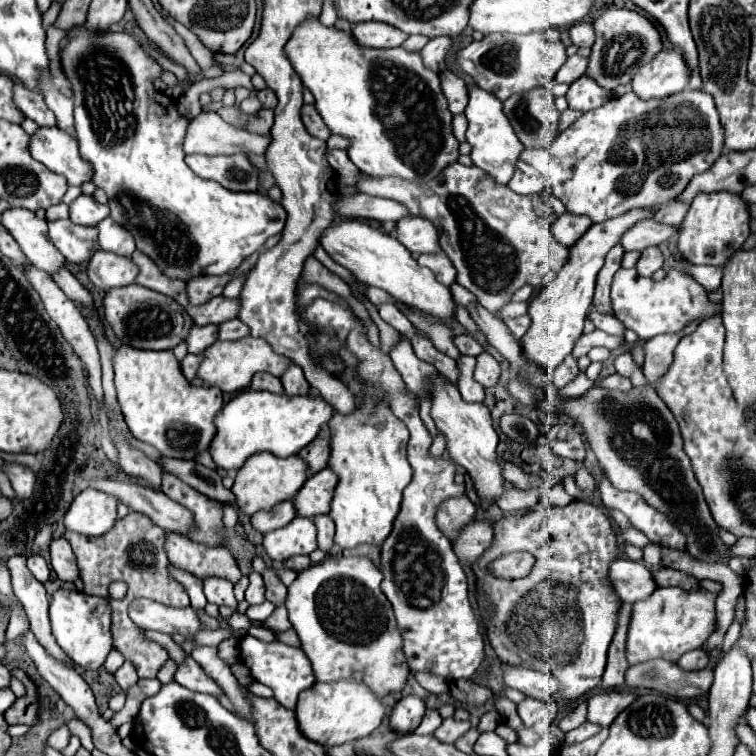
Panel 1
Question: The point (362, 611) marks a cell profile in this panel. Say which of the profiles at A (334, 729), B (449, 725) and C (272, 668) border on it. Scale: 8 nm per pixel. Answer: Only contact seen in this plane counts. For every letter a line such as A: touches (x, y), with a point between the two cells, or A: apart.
A: touches (360, 679)
B: apart
C: touches (310, 663)

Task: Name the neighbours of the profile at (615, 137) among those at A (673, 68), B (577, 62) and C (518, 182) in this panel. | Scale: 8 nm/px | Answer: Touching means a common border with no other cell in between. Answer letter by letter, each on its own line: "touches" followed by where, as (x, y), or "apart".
A: touches (657, 99)
B: apart
C: touches (537, 172)

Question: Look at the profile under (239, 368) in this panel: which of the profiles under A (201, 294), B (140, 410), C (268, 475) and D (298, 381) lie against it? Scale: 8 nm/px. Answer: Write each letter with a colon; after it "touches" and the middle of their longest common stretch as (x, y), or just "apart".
A: apart
B: touches (214, 386)
C: apart
D: touches (285, 369)

